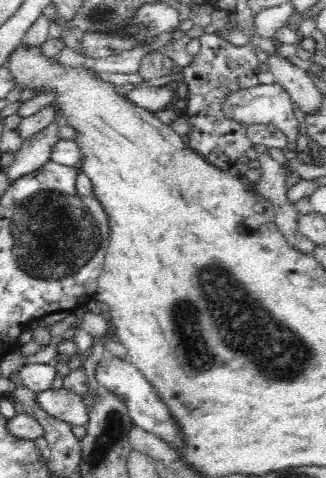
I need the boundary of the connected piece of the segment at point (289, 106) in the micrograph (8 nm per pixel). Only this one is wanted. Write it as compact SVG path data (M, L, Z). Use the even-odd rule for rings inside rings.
M259 84L255 87L250 87L250 89L234 91L234 93L230 93L224 99L222 111L228 119L237 121L242 125L276 125L286 135L287 141L290 143L294 143L298 139L298 127L300 125L298 125L298 119L296 119L296 113L294 113L294 105L292 104L292 100L290 100L290 94L286 92L286 89L281 84Z

